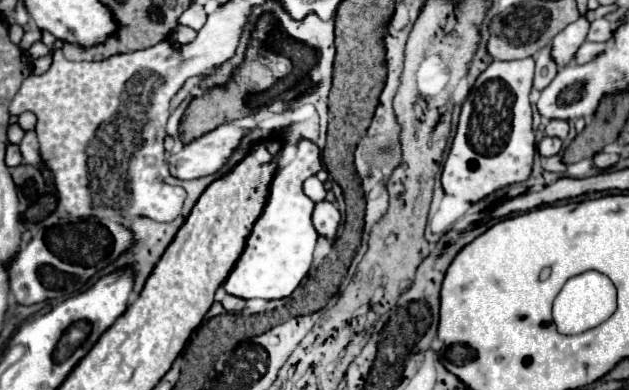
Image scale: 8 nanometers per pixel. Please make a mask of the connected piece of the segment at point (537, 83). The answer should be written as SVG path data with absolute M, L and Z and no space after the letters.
M549 47L543 49L541 57L537 57L537 67L535 67L535 81L533 81L533 87L535 89L545 89L551 79L557 75L557 65L551 63L551 57L549 57Z

